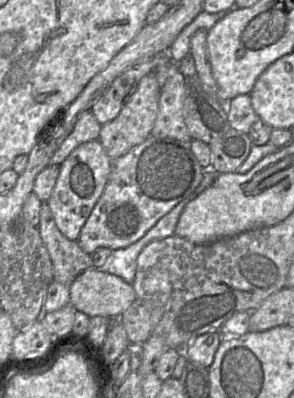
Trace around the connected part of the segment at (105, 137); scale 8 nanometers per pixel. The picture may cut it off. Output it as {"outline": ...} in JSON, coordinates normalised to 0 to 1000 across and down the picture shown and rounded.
{"outline":[[[524,181],[493,188],[473,204],[463,229],[422,264],[405,289],[344,317],[333,352],[378,402],[432,387],[449,372],[503,347],[534,294],[544,226]]]}

